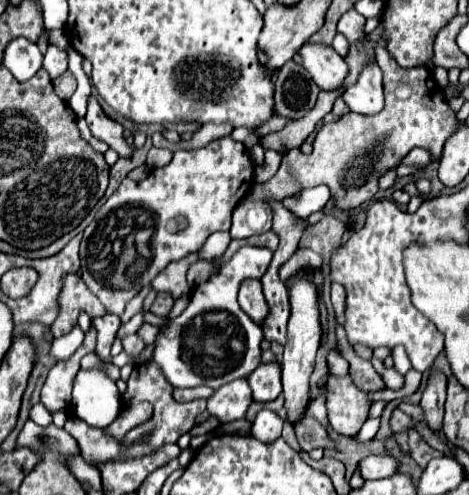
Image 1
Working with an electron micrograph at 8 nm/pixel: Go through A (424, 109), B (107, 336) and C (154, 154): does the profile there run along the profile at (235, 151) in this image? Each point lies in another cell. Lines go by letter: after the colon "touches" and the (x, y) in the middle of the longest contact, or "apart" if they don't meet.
A: touches (249, 192)
B: touches (113, 314)
C: touches (164, 165)

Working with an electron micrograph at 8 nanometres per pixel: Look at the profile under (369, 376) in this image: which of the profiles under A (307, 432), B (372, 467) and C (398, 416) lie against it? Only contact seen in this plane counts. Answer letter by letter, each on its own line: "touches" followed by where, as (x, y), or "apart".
A: apart
B: apart
C: apart

